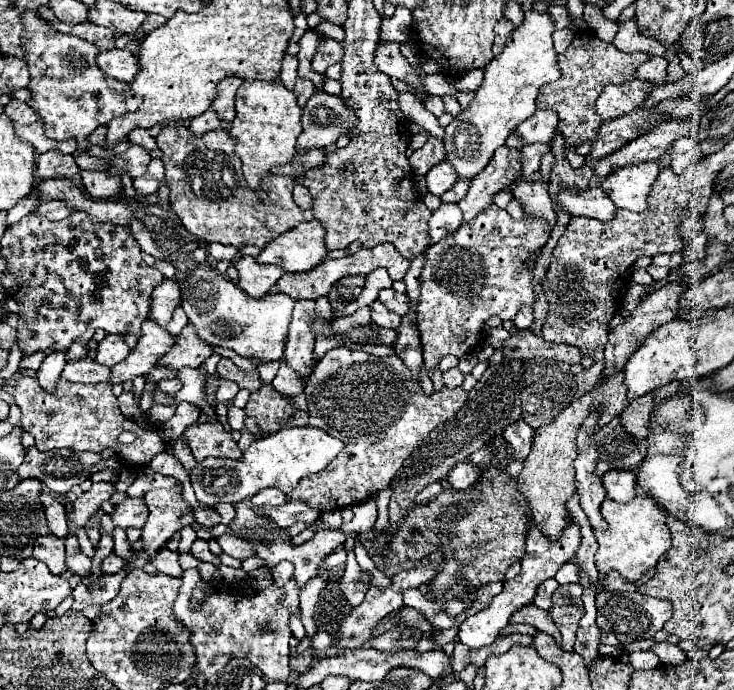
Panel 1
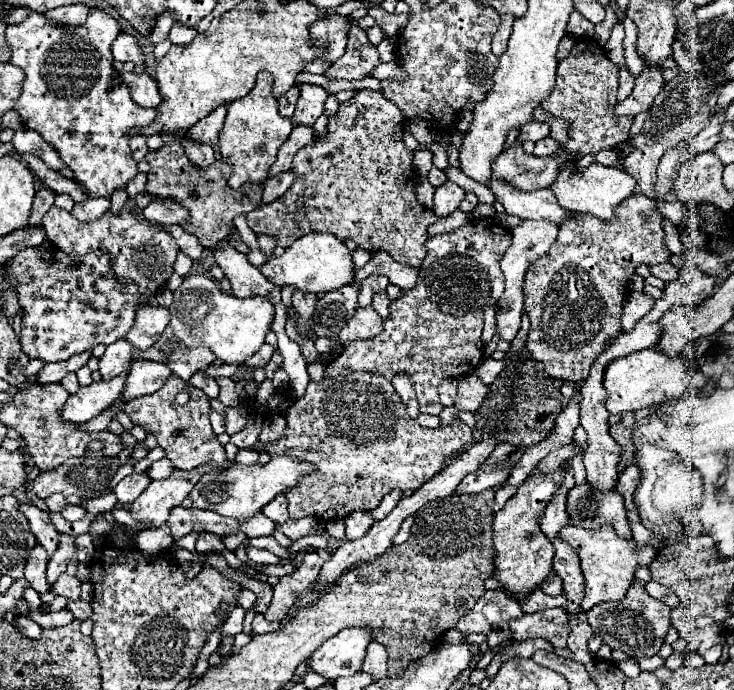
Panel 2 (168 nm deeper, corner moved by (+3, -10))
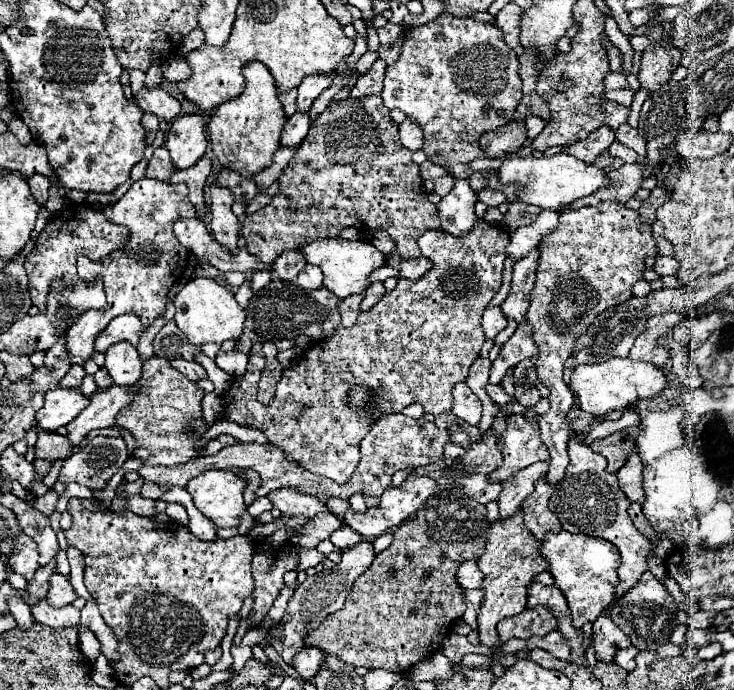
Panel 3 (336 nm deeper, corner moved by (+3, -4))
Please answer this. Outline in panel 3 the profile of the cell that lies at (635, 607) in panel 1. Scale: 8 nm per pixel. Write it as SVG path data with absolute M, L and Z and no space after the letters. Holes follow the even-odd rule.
M644 572L640 582L614 606L610 606L606 612L610 614L612 622L616 622L624 634L632 640L632 644L640 650L658 650L666 642L670 642L670 636L674 628L680 624L678 620L678 606L674 604L672 596L666 592L660 580L652 576L652 572Z

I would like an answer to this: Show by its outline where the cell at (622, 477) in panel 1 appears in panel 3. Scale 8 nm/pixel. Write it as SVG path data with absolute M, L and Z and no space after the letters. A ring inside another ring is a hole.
M632 452L626 460L626 464L616 472L618 484L626 498L630 502L642 502L644 490L642 490L642 466L636 462L636 452Z

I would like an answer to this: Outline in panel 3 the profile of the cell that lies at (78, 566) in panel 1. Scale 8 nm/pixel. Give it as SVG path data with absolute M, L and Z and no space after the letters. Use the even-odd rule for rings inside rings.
M52 574L48 578L48 586L50 588L48 588L46 600L52 606L66 606L66 604L72 604L78 598L78 594L74 592L74 588L66 580L66 576L62 576L62 574Z

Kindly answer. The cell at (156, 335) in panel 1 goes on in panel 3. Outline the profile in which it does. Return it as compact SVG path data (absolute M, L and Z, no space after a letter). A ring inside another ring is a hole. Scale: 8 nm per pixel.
M56 388L44 396L44 408L36 412L34 420L36 420L36 426L40 426L42 430L56 432L58 428L72 422L86 406L88 406L88 400L84 400L80 390Z

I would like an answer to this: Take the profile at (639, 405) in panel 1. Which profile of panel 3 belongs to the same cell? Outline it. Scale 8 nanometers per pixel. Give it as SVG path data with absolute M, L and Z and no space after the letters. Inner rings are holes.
M626 428L620 430L612 436L606 436L602 440L594 440L590 444L590 450L596 454L602 454L608 462L608 472L616 472L620 470L620 466L626 462L628 454L636 450L636 436L638 436L638 428Z

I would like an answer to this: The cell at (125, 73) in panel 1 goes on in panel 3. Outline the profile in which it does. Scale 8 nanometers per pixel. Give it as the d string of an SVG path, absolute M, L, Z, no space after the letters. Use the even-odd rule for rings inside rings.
M162 88L140 90L138 104L144 112L150 112L166 122L174 122L180 114L180 102L176 98L172 98L170 94L166 94Z

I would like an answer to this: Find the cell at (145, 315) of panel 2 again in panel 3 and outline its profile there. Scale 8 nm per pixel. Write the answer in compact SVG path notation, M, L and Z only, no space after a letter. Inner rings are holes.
M124 314L120 318L114 318L98 336L94 342L94 352L106 352L112 344L116 342L130 342L134 346L138 346L138 338L144 332L142 324L136 322L136 318L132 318L132 314Z

